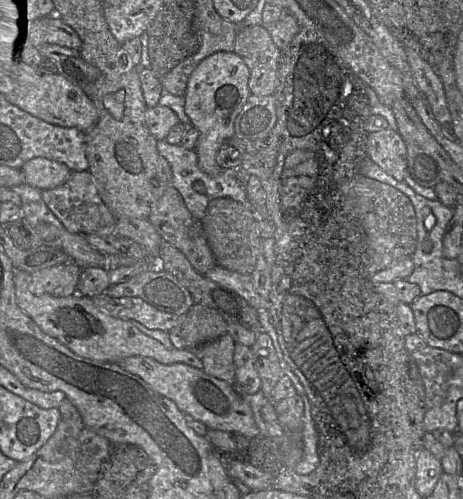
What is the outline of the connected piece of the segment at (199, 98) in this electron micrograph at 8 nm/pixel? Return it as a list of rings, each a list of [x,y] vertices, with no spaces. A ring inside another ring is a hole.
[[[219,51],[203,59],[189,78],[184,94],[185,113],[199,133],[194,149],[198,167],[209,176],[216,176],[222,171],[216,156],[220,148],[234,137],[235,119],[251,95],[249,80],[248,67],[233,51]]]

